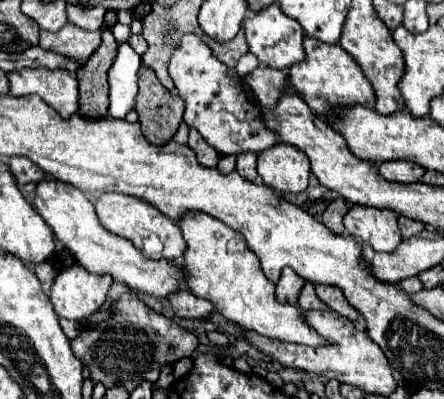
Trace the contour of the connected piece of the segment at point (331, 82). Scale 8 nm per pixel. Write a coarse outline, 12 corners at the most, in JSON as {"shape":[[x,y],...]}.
{"shape":[[304,37],[290,85],[320,117],[376,97],[340,47]]}

